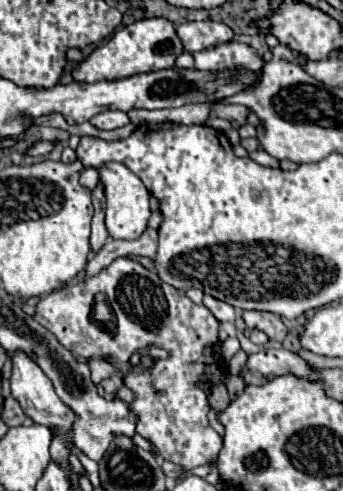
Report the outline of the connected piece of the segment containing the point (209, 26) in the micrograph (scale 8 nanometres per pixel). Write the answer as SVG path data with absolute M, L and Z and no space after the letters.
M213 20L187 22L187 24L181 24L177 32L179 32L179 38L183 40L185 50L191 54L219 46L233 38L233 30L227 24L213 22Z

